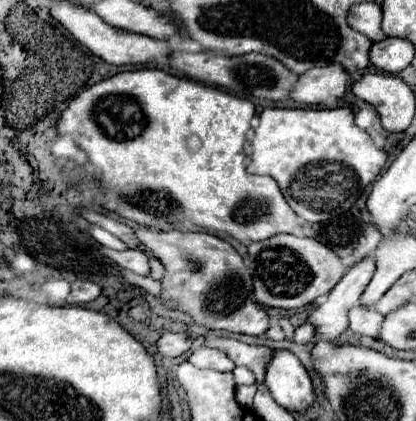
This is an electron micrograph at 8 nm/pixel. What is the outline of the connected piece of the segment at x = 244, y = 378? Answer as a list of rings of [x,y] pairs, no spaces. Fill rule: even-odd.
[[[235,367],[233,375],[235,375],[237,385],[251,385],[255,381],[255,375],[251,375],[251,371],[243,369],[243,367]]]

